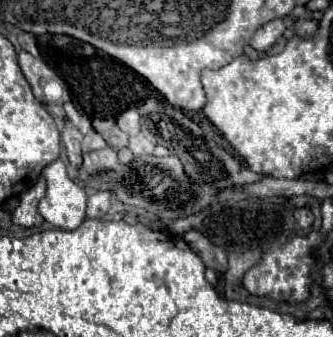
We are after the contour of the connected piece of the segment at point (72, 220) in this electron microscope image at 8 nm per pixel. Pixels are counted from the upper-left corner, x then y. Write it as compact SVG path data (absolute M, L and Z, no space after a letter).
M55 160L45 166L43 176L47 180L47 194L39 202L39 214L61 230L75 230L85 220L85 190L67 176L63 160Z

